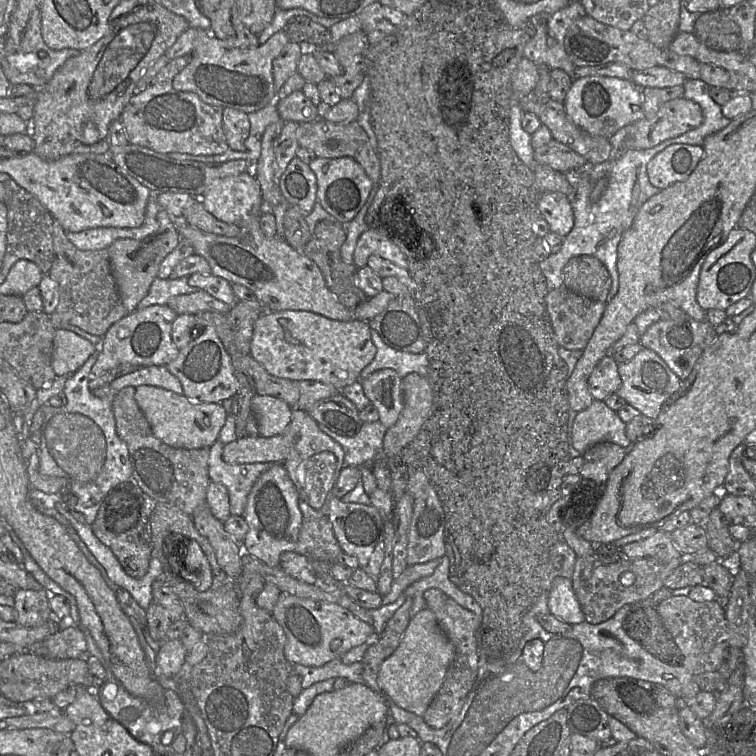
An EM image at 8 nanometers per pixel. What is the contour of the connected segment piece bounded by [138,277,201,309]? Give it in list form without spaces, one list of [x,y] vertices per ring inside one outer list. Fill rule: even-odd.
[[[156,277],[148,294],[139,302],[138,309],[152,305],[167,305],[169,299],[174,296],[190,294],[200,290],[188,284],[188,277],[177,279]]]

